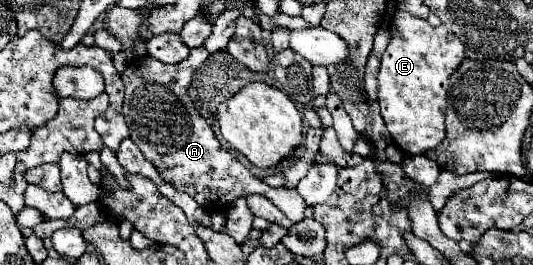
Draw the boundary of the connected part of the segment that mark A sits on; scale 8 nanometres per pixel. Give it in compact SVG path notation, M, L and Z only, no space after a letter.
M195 47L185 61L175 65L165 65L149 55L135 57L127 65L127 69L121 73L121 79L125 83L123 115L131 141L135 141L143 155L161 171L163 179L171 181L177 189L181 183L187 183L185 191L201 206L214 205L217 211L224 211L235 201L235 197L257 193L273 201L273 205L277 205L293 223L301 221L307 207L303 197L295 189L275 189L251 175L249 169L241 165L235 155L231 155L231 151L221 147L213 129L199 115L195 105L185 101L193 71L197 71L207 61L207 57L209 51L205 47Z

